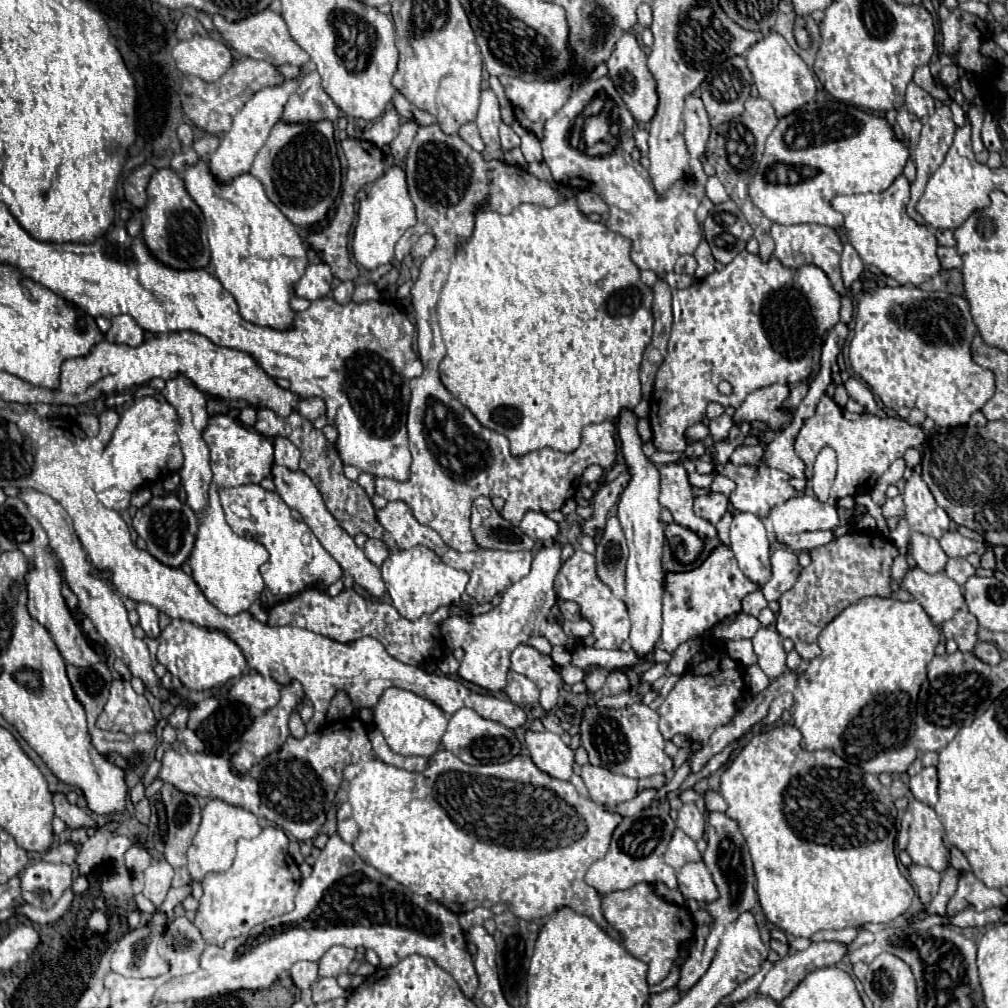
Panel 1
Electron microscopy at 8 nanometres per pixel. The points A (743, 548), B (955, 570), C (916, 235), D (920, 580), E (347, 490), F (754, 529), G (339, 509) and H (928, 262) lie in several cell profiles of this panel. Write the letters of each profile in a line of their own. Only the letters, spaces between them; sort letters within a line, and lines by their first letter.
A F
B
C H
D
E G

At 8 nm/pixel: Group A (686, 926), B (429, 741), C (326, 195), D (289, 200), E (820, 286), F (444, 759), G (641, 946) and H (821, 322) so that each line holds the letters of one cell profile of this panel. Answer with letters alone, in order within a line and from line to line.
A G
B
C D
E H
F

